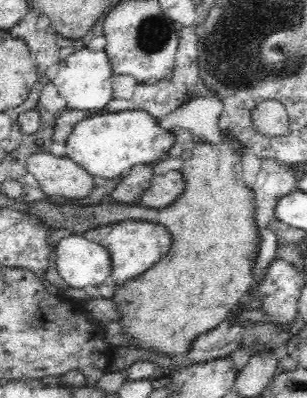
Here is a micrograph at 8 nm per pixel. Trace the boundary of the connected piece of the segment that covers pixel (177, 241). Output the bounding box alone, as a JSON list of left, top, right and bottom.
[26,131,262,359]

